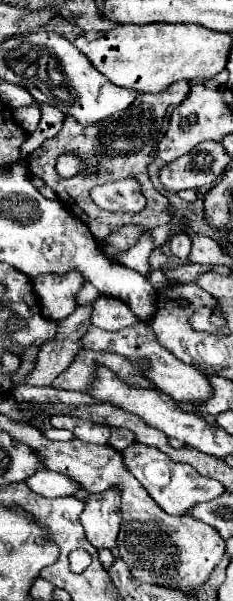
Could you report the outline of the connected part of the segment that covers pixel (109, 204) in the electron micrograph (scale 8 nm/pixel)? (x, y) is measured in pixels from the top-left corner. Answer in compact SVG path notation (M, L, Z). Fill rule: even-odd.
M121 179L105 185L97 185L90 191L99 209L107 211L141 211L143 209L143 193L137 179Z

